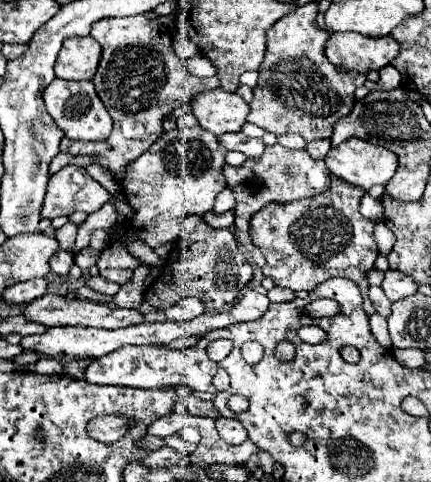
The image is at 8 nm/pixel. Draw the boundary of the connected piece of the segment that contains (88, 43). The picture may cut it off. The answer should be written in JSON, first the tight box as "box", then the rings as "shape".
{"box":[55,38,101,80],"shape":[[[67,38],[55,62],[55,76],[63,80],[91,80],[101,58],[101,46],[91,38]]]}

